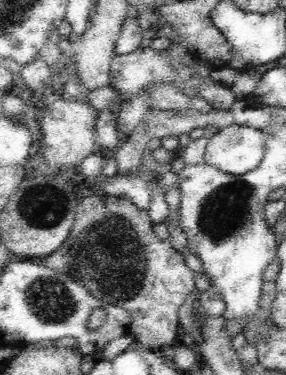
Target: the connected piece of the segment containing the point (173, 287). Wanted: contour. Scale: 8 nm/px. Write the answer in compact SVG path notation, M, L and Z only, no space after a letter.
M100 189L84 192L82 193L82 197L84 197L84 199L78 203L78 209L75 213L72 229L70 229L66 241L64 241L64 243L60 245L50 257L46 257L46 259L42 261L42 264L56 270L57 272L66 273L69 278L72 277L74 281L78 281L78 284L88 290L93 297L103 300L110 305L122 307L129 316L132 317L131 325L129 326L129 333L133 334L135 341L140 342L145 348L159 351L161 348L170 346L174 337L178 335L178 327L181 326L179 321L179 309L195 289L194 272L186 266L186 263L184 262L184 252L182 253L176 249L172 249L170 243L162 243L152 230L154 223L152 223L152 220L150 219L149 211L147 209L142 210L139 207L136 207L136 205L134 205L134 203L132 203L127 197L108 195L104 191L101 193Z

